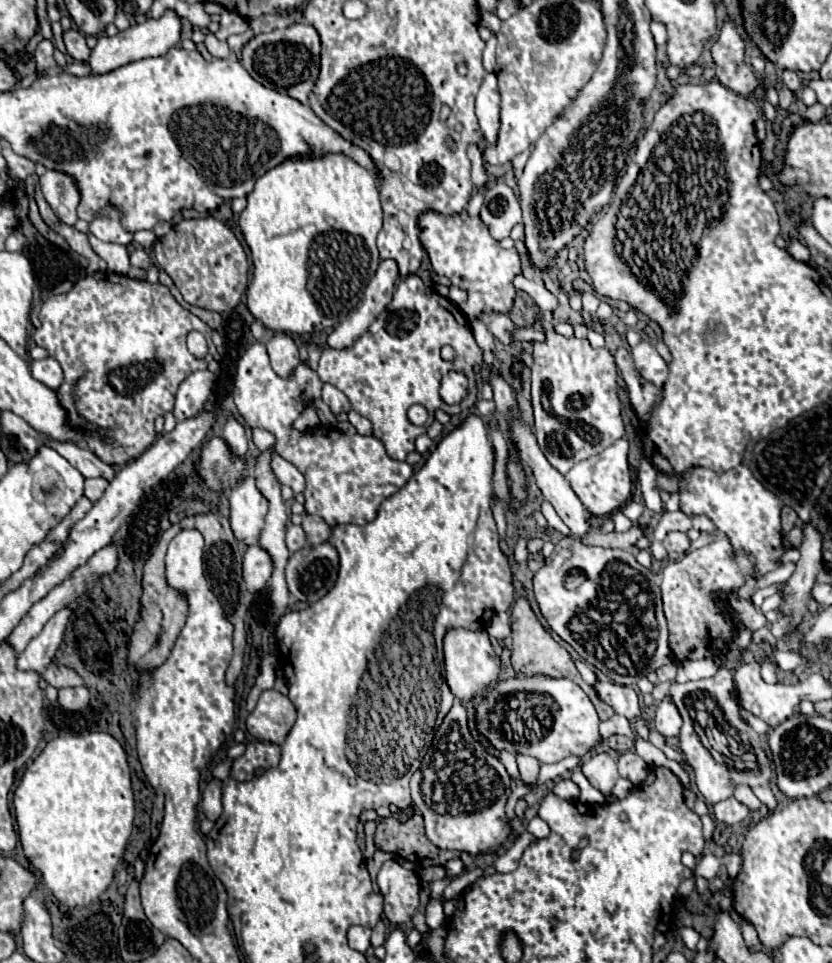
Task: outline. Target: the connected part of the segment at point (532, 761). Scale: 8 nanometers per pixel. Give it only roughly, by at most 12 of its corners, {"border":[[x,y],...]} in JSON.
{"border":[[517,755],[522,782],[538,780],[540,764],[536,758]]}

